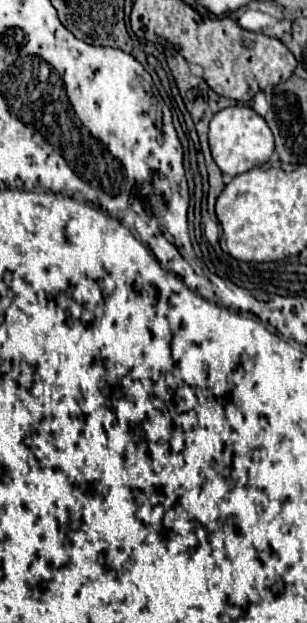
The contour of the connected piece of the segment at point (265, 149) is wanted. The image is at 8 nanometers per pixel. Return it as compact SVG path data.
M226 107L218 111L210 121L208 139L214 163L230 177L268 163L270 155L274 153L274 137L268 123L250 107Z

